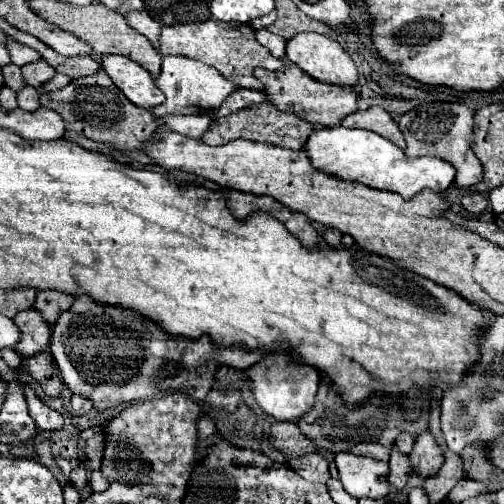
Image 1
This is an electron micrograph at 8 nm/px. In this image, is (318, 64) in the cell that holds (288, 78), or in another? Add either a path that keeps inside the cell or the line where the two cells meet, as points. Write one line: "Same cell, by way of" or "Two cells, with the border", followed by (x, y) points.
Two cells, with the border (289, 63), (299, 66), (306, 74), (309, 74), (316, 80), (320, 80), (320, 82), (358, 88)

